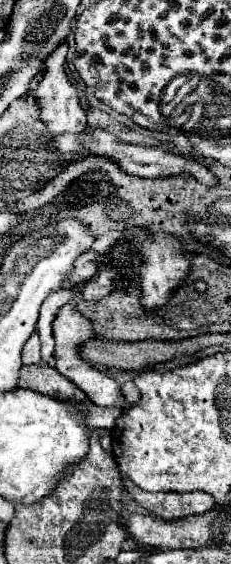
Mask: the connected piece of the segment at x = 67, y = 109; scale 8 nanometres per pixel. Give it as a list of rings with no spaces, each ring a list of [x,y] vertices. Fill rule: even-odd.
[[[63,41],[47,59],[45,59],[45,69],[43,69],[43,77],[35,89],[37,93],[37,105],[41,105],[41,119],[45,121],[47,129],[51,133],[63,133],[63,131],[71,131],[71,133],[79,133],[85,131],[87,127],[87,117],[85,111],[79,103],[79,93],[77,89],[71,85],[69,75],[65,71],[65,55],[67,55],[67,43]]]

